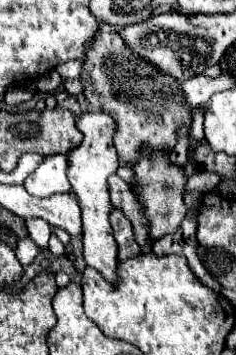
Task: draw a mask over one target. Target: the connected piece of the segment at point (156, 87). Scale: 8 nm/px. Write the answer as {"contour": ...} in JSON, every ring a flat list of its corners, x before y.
{"contour":[[99,27,95,33,85,59,83,85,87,101,107,111,117,121,115,149,127,163,133,163,133,153,137,153,141,141,149,141,149,145,157,145,157,149,173,149,177,143,177,125,191,123,191,109,181,101,181,93,177,93,177,85,181,83,173,81,169,75,157,73,151,65,145,65,145,61,133,61,113,27]]}

